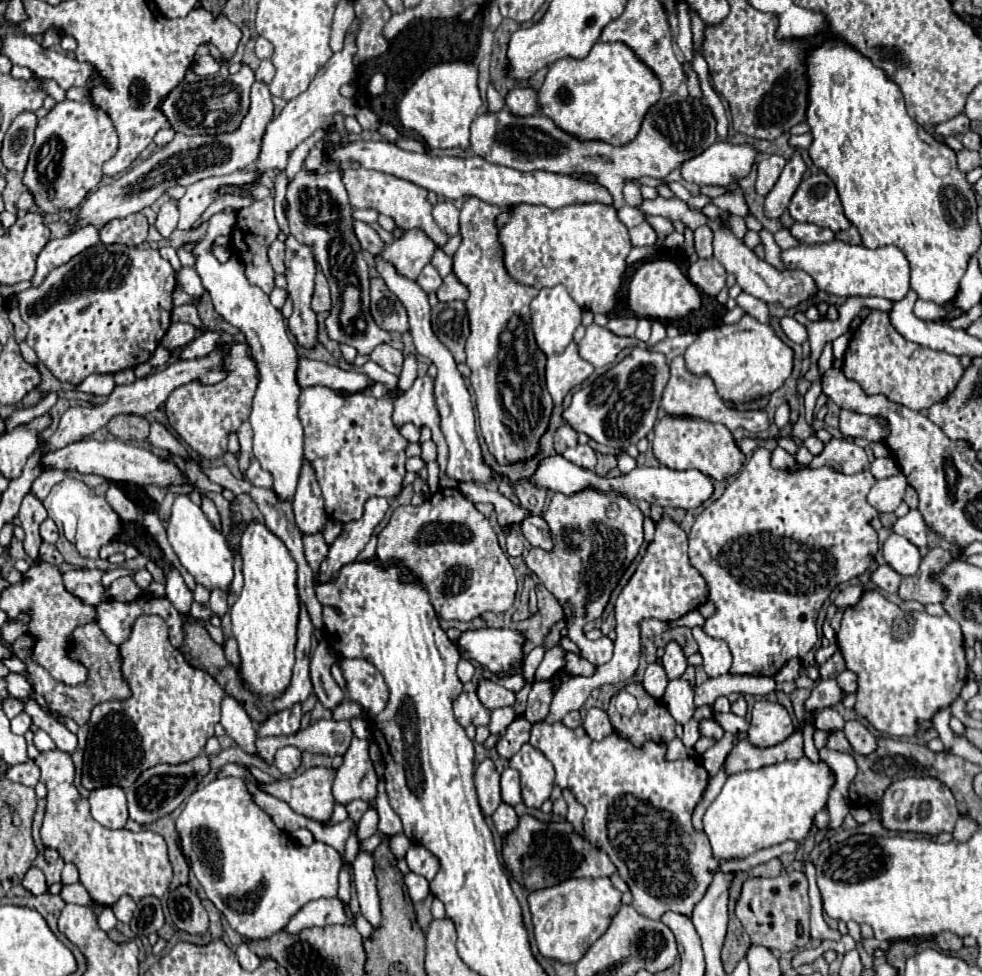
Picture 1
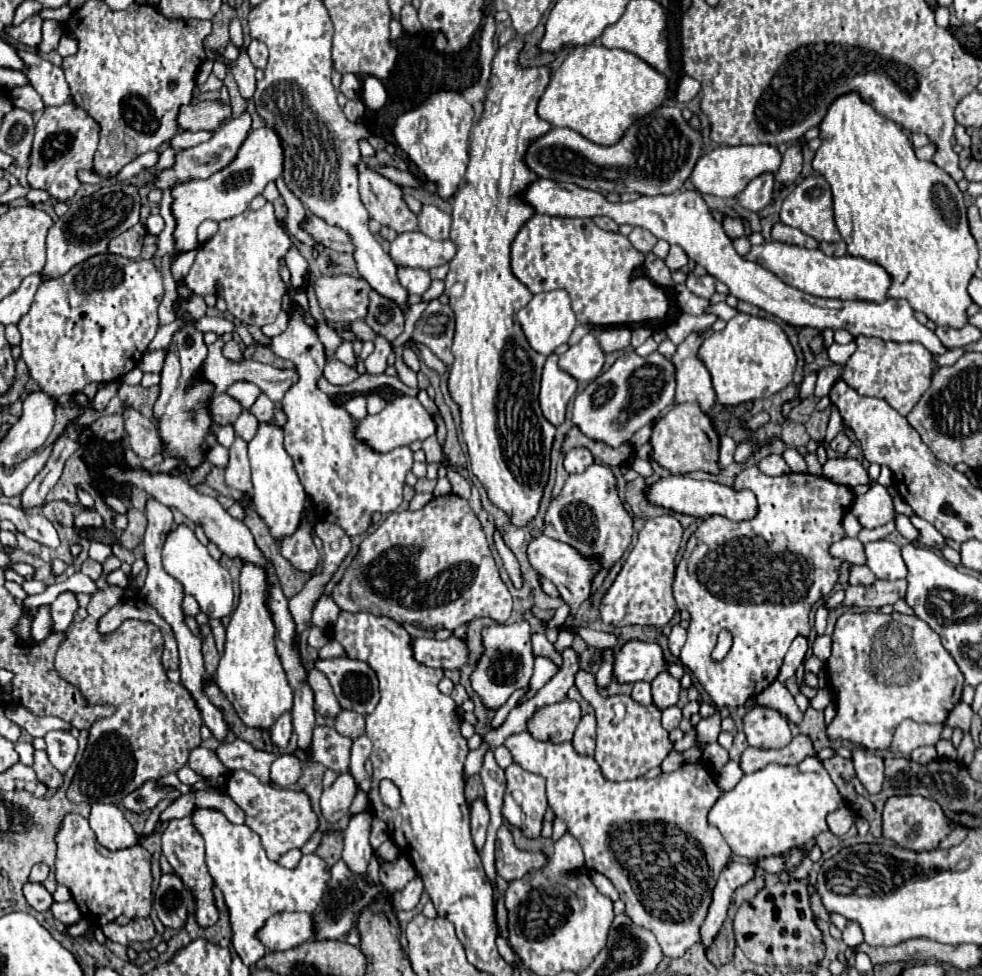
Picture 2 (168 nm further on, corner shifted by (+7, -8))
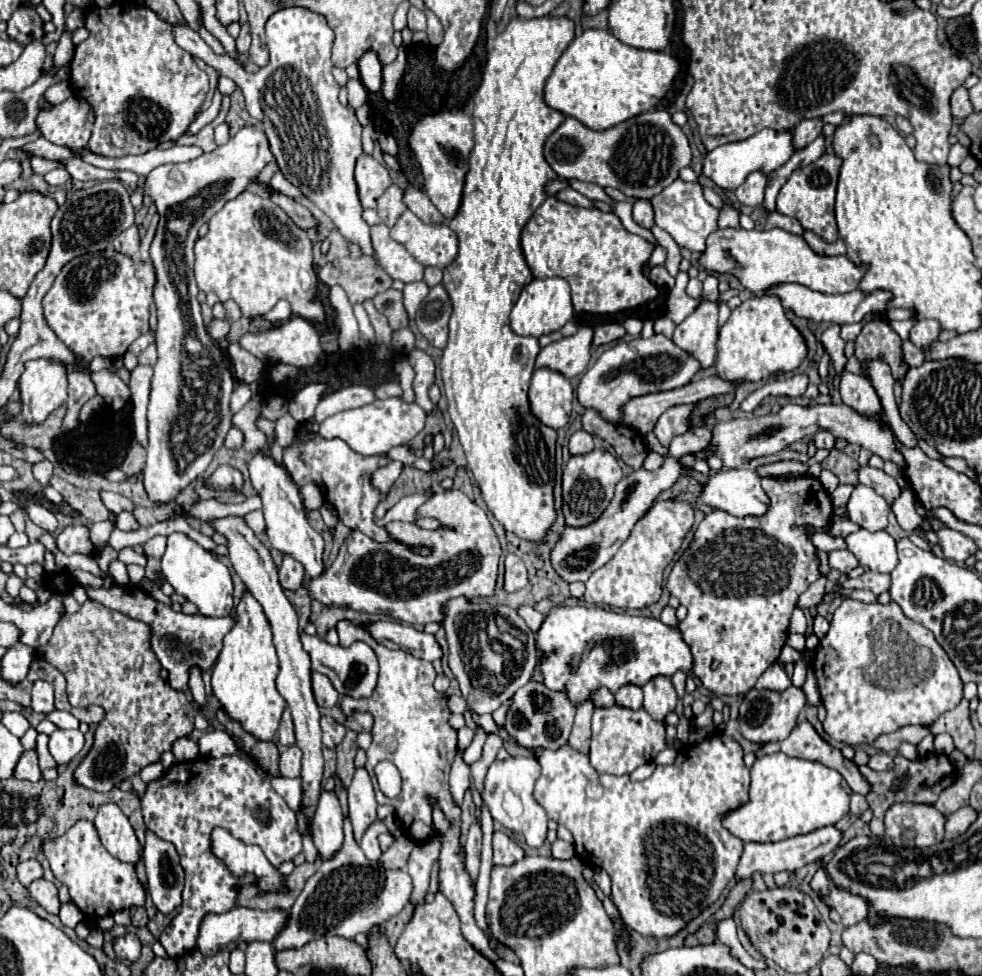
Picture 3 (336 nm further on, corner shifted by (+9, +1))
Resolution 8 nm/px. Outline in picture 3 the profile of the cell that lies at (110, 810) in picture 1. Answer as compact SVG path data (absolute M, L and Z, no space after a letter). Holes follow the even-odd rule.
M113 802L101 804L93 824L99 832L103 846L115 858L119 858L123 862L131 862L131 864L135 864L139 860L141 844L135 836L135 830L131 828L127 816L123 814L123 810L117 804L113 804Z

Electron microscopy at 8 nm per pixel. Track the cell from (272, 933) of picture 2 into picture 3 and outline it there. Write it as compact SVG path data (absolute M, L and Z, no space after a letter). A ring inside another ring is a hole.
M233 908L225 914L207 914L199 928L197 946L205 956L213 956L219 950L233 950L233 942L253 942L253 940L265 940L271 942L275 936L279 936L279 928L287 924L287 912L283 908L273 910L249 910L249 908Z

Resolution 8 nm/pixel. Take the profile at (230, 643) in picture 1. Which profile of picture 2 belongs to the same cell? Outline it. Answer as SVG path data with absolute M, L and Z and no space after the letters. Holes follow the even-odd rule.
M209 619L207 625L209 625L211 631L213 631L213 637L215 637L215 645L217 645L217 649L221 651L223 645L225 645L225 627L223 627L223 623L221 623L219 619Z

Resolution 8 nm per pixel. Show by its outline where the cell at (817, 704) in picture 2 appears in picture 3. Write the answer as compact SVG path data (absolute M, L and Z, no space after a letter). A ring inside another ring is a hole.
M787 688L783 694L773 692L773 690L751 690L745 694L741 706L739 706L739 724L741 724L741 734L755 742L755 744L765 744L765 742L777 742L785 740L789 732L793 730L797 722L799 710L807 704L805 692L801 688Z

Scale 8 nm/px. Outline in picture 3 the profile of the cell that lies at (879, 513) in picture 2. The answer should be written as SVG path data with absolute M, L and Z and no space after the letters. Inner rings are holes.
M855 486L849 502L847 502L849 520L859 524L861 528L869 532L885 530L887 516L889 516L889 504L879 496L871 486Z

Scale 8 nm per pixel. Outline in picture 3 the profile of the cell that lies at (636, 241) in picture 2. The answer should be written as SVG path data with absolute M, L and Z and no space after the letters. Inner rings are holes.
M637 200L633 204L633 220L643 228L653 228L653 208L649 200Z

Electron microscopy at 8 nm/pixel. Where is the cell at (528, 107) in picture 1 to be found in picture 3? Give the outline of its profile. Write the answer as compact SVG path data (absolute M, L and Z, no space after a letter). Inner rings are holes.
M517 16L501 34L497 34L497 38L487 42L487 66L483 70L481 86L475 92L473 108L475 146L469 156L461 206L447 222L459 238L457 258L443 270L443 286L453 302L449 344L441 358L441 378L449 404L449 416L459 434L459 442L463 444L469 470L473 472L489 510L507 532L525 540L541 540L555 520L553 484L557 432L547 428L531 412L531 404L527 400L529 382L535 372L535 358L541 352L539 340L515 334L509 326L509 312L523 286L533 280L519 246L523 224L545 202L545 182L557 178L543 158L543 142L565 120L565 116L543 102L543 88L555 62L573 38L573 22L567 18L543 16L523 20Z

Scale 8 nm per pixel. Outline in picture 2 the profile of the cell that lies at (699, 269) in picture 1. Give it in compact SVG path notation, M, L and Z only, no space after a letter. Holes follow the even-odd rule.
M689 275L687 277L687 289L697 297L709 299L715 293L715 279L711 275L705 275L705 277Z

